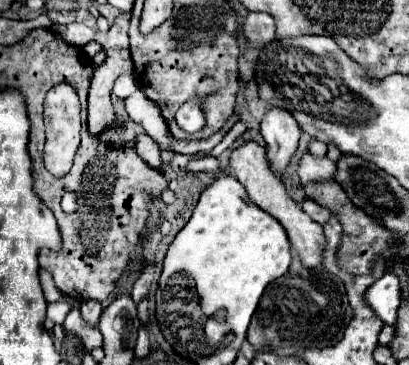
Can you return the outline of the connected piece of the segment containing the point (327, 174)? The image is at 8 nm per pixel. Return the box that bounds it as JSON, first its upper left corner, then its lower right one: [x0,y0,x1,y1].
[298,154,336,184]

